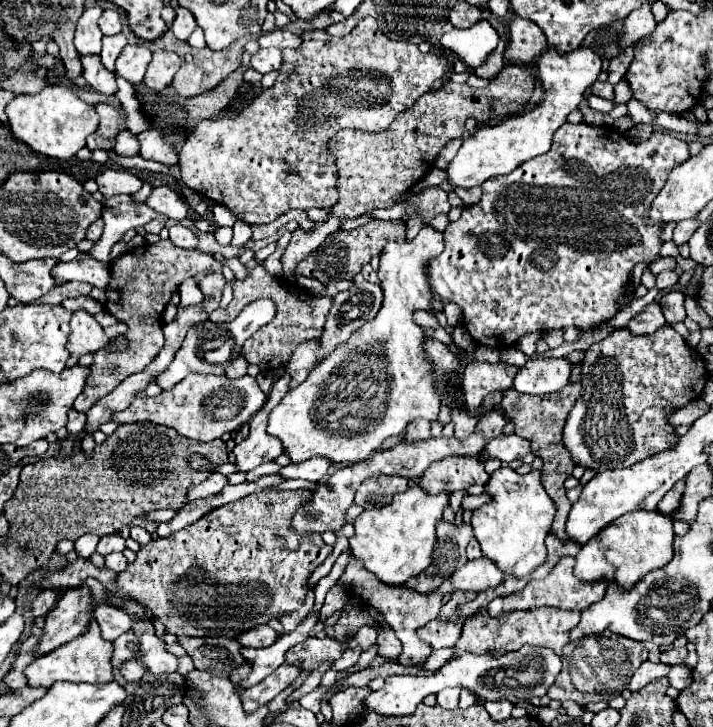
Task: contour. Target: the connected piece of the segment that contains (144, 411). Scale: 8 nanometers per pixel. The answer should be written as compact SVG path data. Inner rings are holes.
M188 375L184 377L174 389L162 391L156 397L142 397L134 399L132 405L126 411L120 411L114 415L116 423L142 423L150 421L156 425L166 425L176 429L180 435L194 439L194 441L212 441L222 437L224 433L238 431L244 423L252 419L252 415L262 407L262 391L254 377L240 377L240 379L228 379L226 375ZM238 405L238 425L234 425L234 419L218 419L214 415L220 407L234 407Z

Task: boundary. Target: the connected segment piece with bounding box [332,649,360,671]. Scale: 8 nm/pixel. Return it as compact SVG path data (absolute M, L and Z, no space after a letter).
M354 649L354 651L344 651L342 653L342 659L338 659L338 661L334 661L334 665L332 665L332 669L334 671L342 671L342 669L348 669L348 667L352 667L356 661L358 661L358 657L360 657L360 649Z

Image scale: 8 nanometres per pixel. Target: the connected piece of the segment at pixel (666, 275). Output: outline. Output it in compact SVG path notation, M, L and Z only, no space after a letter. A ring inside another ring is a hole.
M662 271L662 273L656 277L656 287L662 289L662 291L672 289L676 283L678 283L678 273L676 273L676 271Z

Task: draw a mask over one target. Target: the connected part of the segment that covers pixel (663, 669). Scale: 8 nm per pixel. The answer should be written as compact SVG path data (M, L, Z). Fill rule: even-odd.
M644 661L644 663L636 669L636 673L632 675L628 689L630 689L632 693L634 693L634 691L640 691L640 689L642 689L644 685L648 685L650 681L656 681L656 679L660 679L660 677L666 677L668 671L670 671L668 665Z

